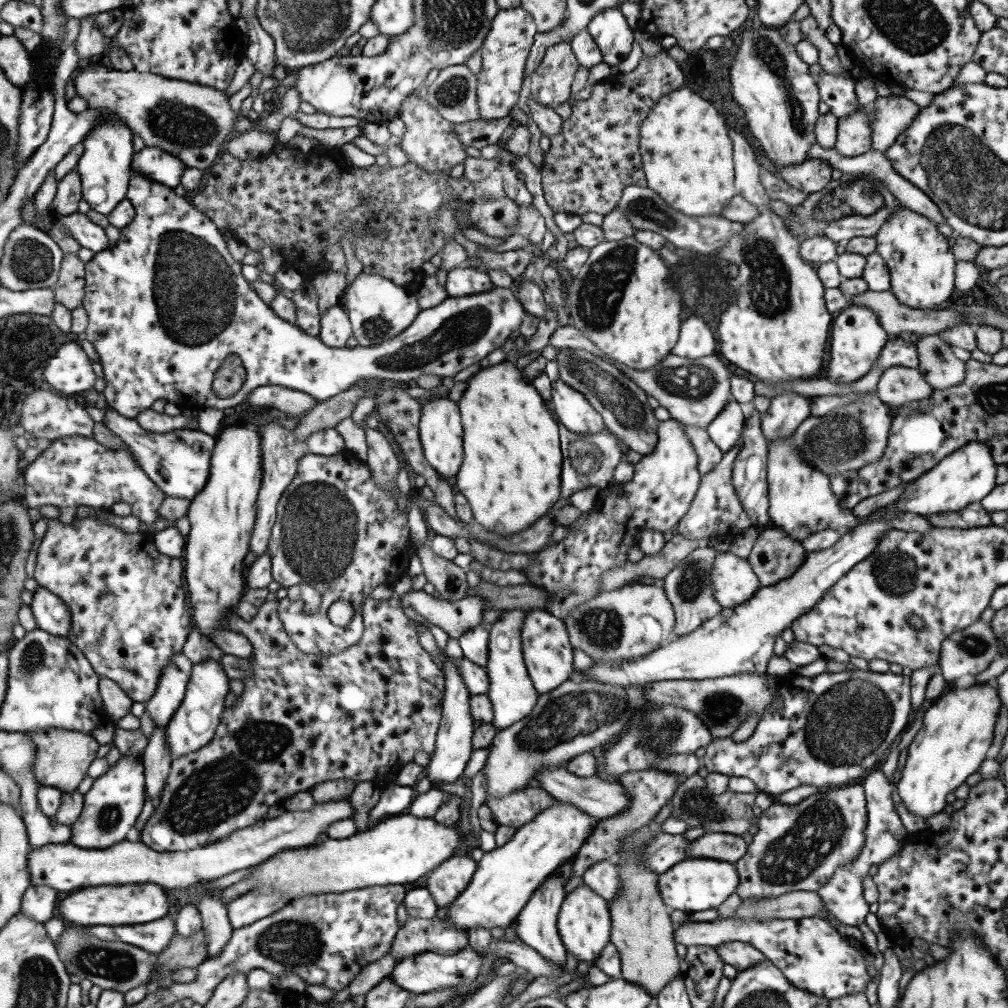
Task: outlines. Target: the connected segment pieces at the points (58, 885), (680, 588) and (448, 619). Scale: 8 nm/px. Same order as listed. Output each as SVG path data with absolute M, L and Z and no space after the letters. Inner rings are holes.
M338 797L329 802L314 802L309 812L285 810L274 818L257 820L247 828L231 832L225 838L216 839L193 850L183 852L155 852L141 841L125 839L103 849L77 848L73 844L45 844L41 848L30 848L27 852L27 869L30 885L47 885L57 892L73 892L79 886L97 884L141 884L153 883L164 889L188 891L199 883L212 881L235 870L260 864L285 849L307 847L315 842L316 836L327 830L335 821L351 818L353 807L347 797Z
M702 543L663 577L663 591L665 591L665 597L669 600L674 613L672 637L689 634L705 620L713 618L722 610L722 607L713 599L713 586L711 586L711 578L709 578L709 569L711 569L713 557L717 553L719 550L713 550Z
M420 590L407 591L398 598L401 606L411 607L418 620L435 624L451 638L458 639L464 631L471 630L481 622L484 601L478 597L464 597L455 602L435 599Z

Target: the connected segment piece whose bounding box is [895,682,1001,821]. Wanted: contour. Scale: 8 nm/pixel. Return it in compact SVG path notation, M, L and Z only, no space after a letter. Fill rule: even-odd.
M994 682L973 684L966 688L955 688L943 696L939 696L921 716L921 728L915 733L908 746L907 758L900 771L899 781L895 784L897 796L907 812L913 816L926 818L943 811L946 803L952 801L952 792L965 782L969 774L977 771L980 762L986 758L993 738L993 725L997 719L997 711L1001 706Z

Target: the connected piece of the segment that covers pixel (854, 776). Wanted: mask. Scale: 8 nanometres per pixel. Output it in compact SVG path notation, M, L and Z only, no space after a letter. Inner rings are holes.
M848 667L841 672L825 671L825 674L802 677L790 670L779 676L777 693L765 707L765 713L761 713L747 740L733 742L730 736L712 738L699 758L700 764L710 773L747 777L753 781L755 789L769 796L778 796L801 784L833 788L860 782L863 776L871 772L885 750L889 749L897 734L910 724L909 694L909 677L889 671L881 674Z

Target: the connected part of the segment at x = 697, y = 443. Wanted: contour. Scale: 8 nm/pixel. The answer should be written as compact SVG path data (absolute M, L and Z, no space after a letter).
M683 425L683 432L695 450L697 471L701 475L713 471L721 461L724 452L721 452L719 447L707 436L707 431L703 427Z

